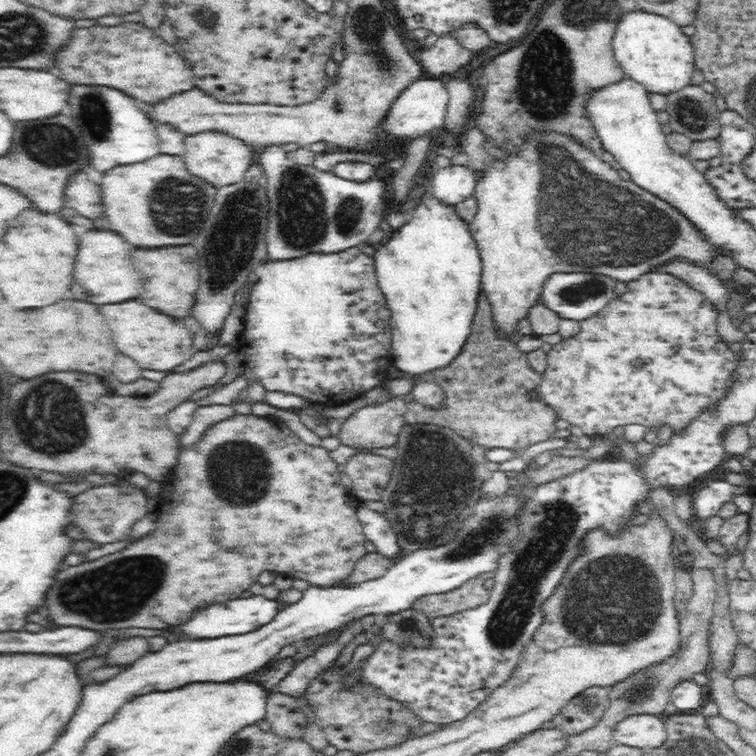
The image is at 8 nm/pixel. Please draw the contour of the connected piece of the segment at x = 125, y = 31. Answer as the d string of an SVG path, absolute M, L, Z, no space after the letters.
M123 22L111 27L93 25L74 28L70 32L70 38L62 46L58 46L54 58L50 59L51 66L56 66L56 70L60 72L60 78L70 84L114 88L146 103L170 96L174 92L186 92L196 85L190 63L181 57L176 47L156 36L156 32L142 23Z

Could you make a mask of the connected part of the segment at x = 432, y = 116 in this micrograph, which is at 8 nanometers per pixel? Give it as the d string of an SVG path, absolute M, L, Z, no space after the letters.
M428 76L413 82L394 101L388 118L385 120L385 130L403 141L410 141L414 137L421 136L424 132L439 128L444 122L444 114L449 101L449 92L446 85Z

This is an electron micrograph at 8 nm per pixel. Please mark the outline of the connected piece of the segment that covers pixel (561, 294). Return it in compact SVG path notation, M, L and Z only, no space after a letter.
M554 272L550 274L540 290L539 300L561 319L586 320L598 314L604 304L608 304L614 296L616 281L601 274L580 274L580 272Z

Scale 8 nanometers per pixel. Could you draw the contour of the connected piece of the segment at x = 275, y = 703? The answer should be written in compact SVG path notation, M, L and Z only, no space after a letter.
M277 690L266 694L266 712L265 719L270 722L271 730L282 737L301 738L307 725L307 719L301 710L300 702Z

